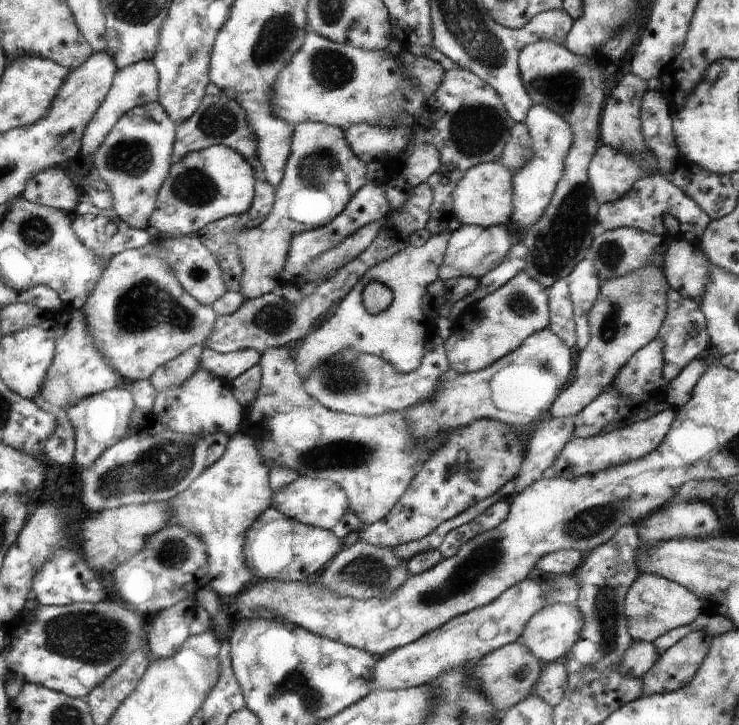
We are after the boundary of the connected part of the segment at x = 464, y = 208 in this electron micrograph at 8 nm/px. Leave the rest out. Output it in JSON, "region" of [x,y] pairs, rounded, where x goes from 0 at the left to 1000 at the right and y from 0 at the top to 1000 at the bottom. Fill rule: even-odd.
{"region":[[[671,222],[651,225],[628,240],[613,268],[613,297],[627,310],[645,310],[654,314],[690,309],[697,290],[694,280],[694,241]]]}

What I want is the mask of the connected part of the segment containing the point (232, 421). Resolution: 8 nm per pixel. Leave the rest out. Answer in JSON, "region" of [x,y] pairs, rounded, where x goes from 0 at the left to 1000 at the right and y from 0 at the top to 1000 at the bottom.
{"region":[[[267,506],[258,519],[238,534],[225,542],[212,542],[206,570],[217,575],[217,583],[246,600],[279,603],[290,596],[306,596],[313,601],[325,596],[332,579],[329,563],[315,542],[311,526],[292,521],[277,508]]]}

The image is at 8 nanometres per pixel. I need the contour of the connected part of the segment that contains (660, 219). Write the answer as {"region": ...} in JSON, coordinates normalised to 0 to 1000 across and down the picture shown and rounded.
{"region":[[[896,241],[885,244],[870,243],[859,252],[859,258],[838,277],[819,280],[812,284],[811,303],[815,317],[832,317],[838,313],[854,313],[863,319],[900,326],[899,317],[903,298],[908,298],[920,308],[920,324],[930,324],[943,332],[953,324],[962,302],[958,295],[945,286],[920,259],[905,251]]]}

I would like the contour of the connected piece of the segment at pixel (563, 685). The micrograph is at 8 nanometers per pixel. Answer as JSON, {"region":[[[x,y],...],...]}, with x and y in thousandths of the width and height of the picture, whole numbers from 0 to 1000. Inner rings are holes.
{"region":[[[763,913],[742,914],[732,930],[723,956],[750,977],[762,968],[762,959],[767,950],[767,921]]]}

